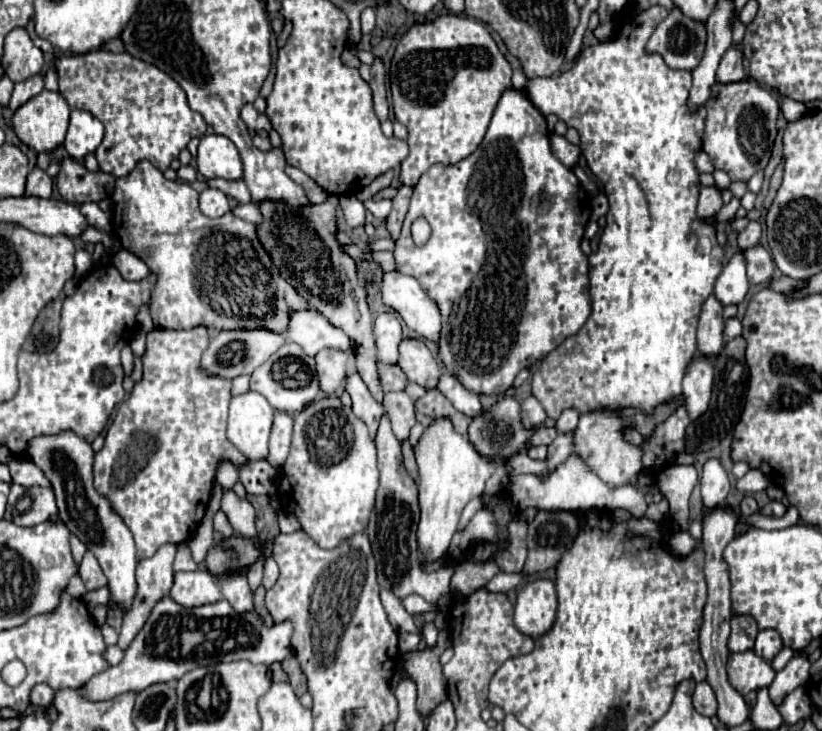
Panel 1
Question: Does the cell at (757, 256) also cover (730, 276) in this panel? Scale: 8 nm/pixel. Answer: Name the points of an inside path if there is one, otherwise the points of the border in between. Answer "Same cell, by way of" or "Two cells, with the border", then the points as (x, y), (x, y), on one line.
Two cells, with the border (743, 251), (746, 260), (747, 280), (752, 287)

